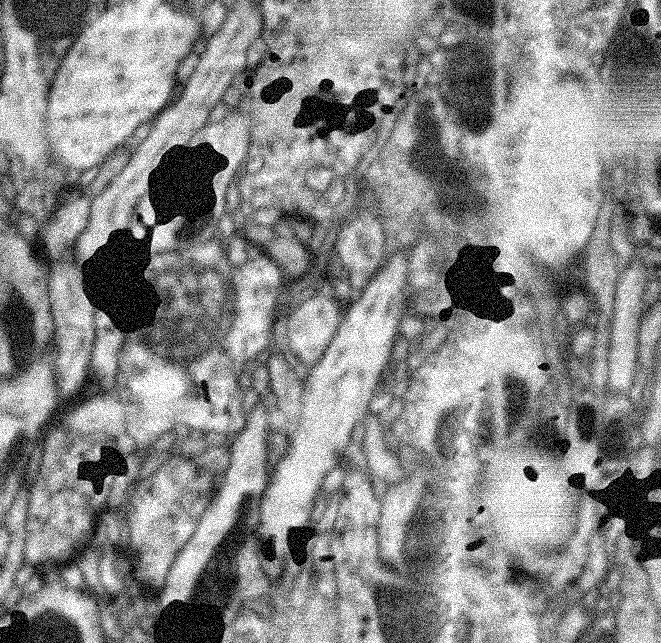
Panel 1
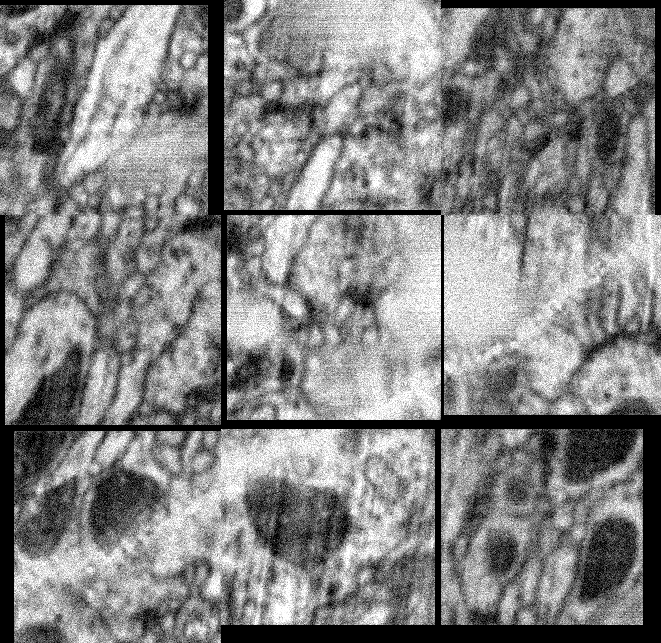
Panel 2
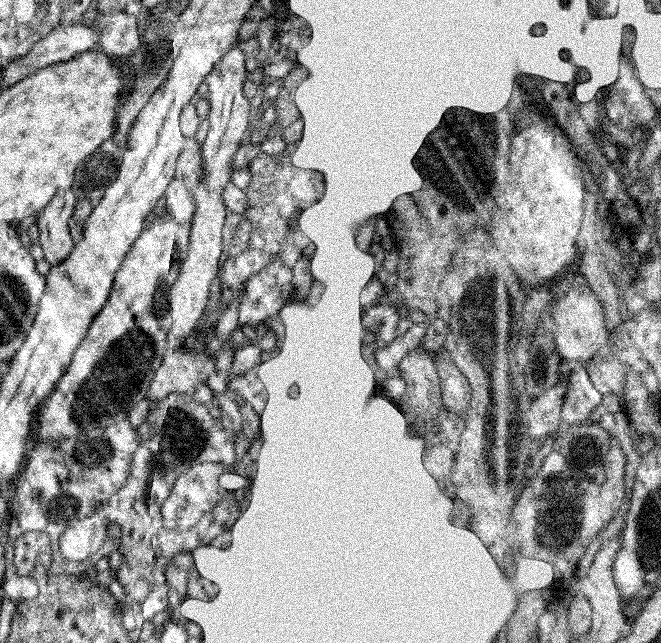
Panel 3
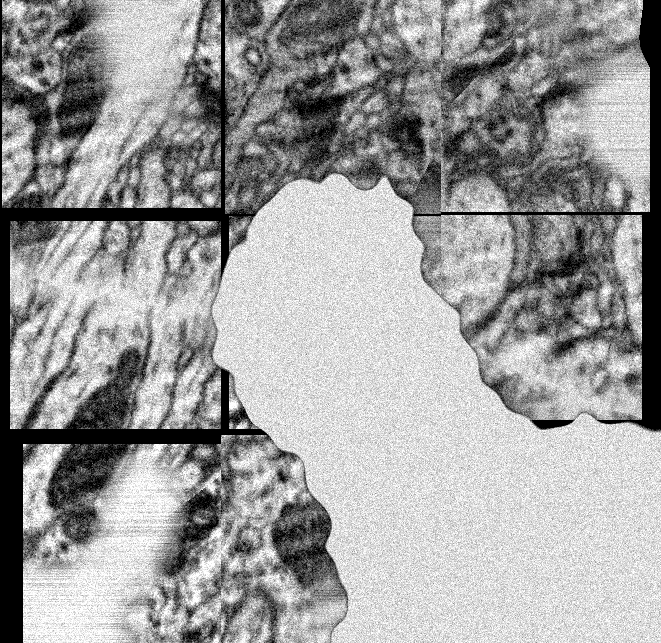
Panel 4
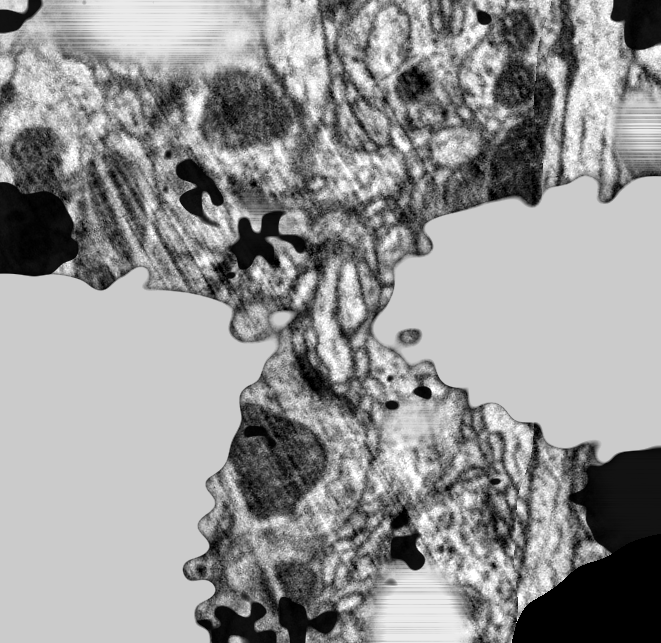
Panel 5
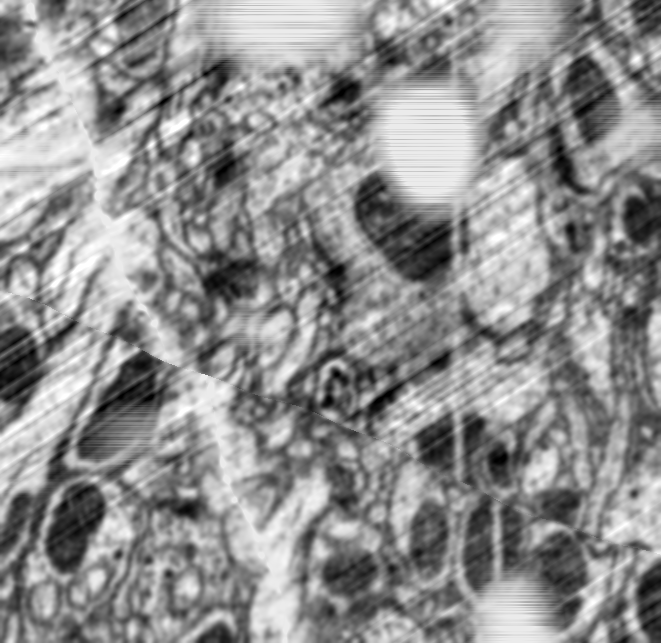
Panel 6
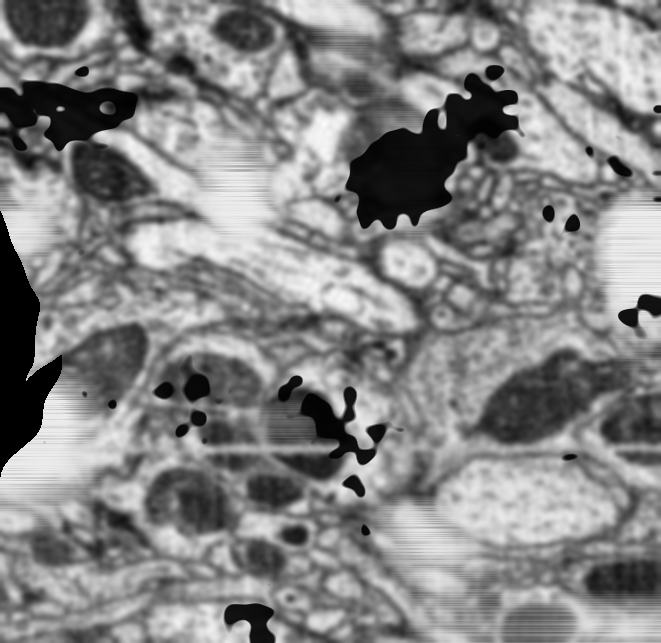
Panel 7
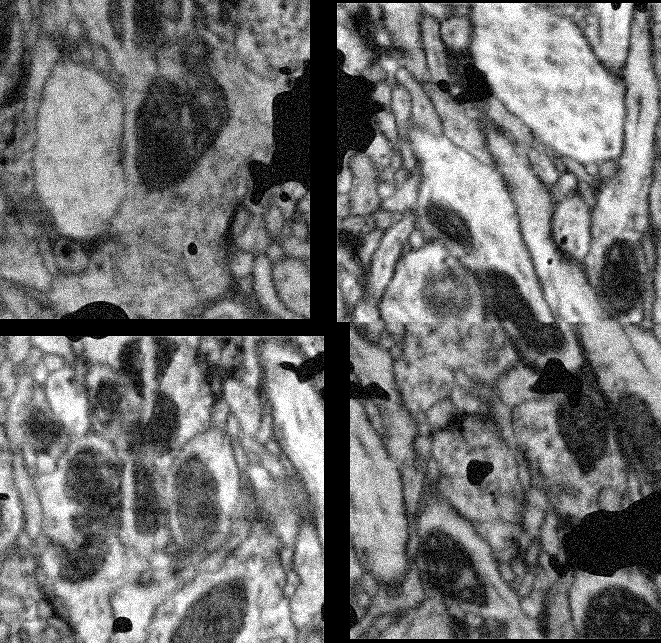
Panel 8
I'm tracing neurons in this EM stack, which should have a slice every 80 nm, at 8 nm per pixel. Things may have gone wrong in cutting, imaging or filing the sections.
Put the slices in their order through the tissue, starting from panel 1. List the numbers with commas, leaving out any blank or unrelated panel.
1, 7, 8, 6, 5, 3, 4, 2

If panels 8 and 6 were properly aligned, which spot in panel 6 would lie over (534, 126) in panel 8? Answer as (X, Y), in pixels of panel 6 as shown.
(59, 200)

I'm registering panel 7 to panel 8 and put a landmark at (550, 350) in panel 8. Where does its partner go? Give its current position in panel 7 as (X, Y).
(320, 65)

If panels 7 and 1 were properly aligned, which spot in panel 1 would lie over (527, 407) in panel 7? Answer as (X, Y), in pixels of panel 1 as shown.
(458, 201)

